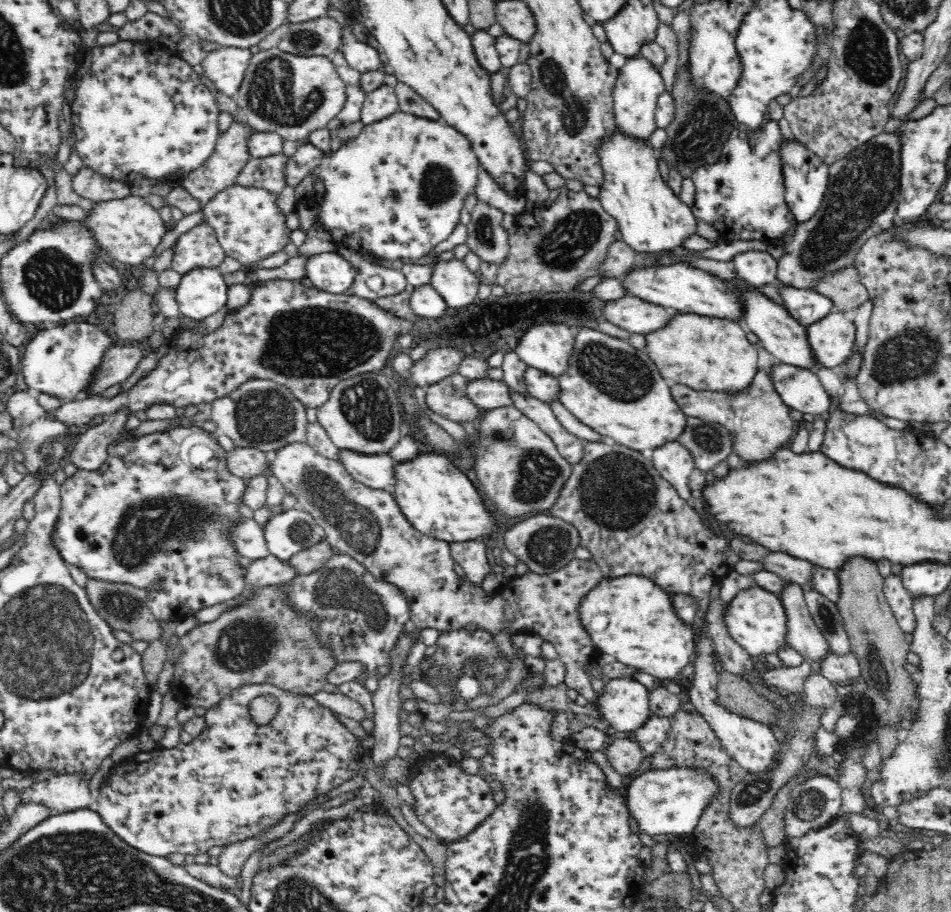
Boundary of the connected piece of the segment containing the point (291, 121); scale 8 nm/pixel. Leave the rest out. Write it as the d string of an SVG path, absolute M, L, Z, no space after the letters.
M273 47L253 54L234 99L254 132L276 132L284 140L297 141L337 118L347 101L345 90L334 63L326 56L293 55Z

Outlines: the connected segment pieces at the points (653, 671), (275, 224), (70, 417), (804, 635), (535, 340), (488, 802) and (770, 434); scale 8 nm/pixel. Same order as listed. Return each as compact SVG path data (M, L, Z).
M642 575L604 578L580 604L582 625L590 632L600 653L612 655L616 661L656 679L674 679L691 662L695 650L694 628L676 613L674 596L674 592Z
M235 183L206 202L206 206L201 209L204 223L216 234L226 256L235 258L244 267L258 266L258 262L280 250L284 251L291 244L293 230L287 225L286 216L278 206L278 197L279 194L260 186Z
M270 280L256 283L252 299L246 307L232 310L220 328L208 334L196 333L190 329L174 332L170 339L175 342L176 349L171 349L162 357L157 367L150 371L128 392L119 392L112 398L104 398L100 393L85 396L70 402L62 402L62 406L54 410L45 410L44 421L55 420L74 426L86 426L96 416L108 417L110 414L126 412L135 415L148 410L156 404L170 404L174 407L186 407L204 403L210 404L215 398L226 396L236 385L252 379L273 380L292 389L294 396L304 403L306 408L318 409L326 404L334 387L346 378L357 374L381 371L386 362L392 358L396 348L396 340L400 336L411 334L415 344L432 342L436 334L416 332L414 324L407 317L399 317L383 310L379 304L367 299L332 294L320 291L316 287L308 288L299 280Z
M790 582L780 594L788 617L789 644L808 662L820 667L822 660L834 656L835 652L829 640L814 624L802 594L803 589L804 586Z
M536 324L528 328L522 340L516 346L516 355L531 368L541 370L543 373L560 377L568 372L568 362L574 354L576 347L575 331L565 324Z
M423 748L419 750L422 750L422 756L411 762L410 784L408 784L414 796L411 808L416 818L445 843L468 836L485 822L486 818L490 818L490 814L498 806L492 796L487 776L483 773L468 774L460 762L448 763L434 752Z
M772 369L760 370L748 388L734 394L725 392L699 391L680 383L670 383L674 400L686 416L701 418L723 426L729 436L734 438L734 454L742 460L743 466L762 464L774 458L788 440L796 436L797 423L790 416L790 406L786 405L774 387Z

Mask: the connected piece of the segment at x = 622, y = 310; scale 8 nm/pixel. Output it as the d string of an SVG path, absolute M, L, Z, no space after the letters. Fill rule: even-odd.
M628 296L619 300L608 301L604 317L612 324L634 334L652 334L662 330L679 314L675 309L666 309L652 302Z

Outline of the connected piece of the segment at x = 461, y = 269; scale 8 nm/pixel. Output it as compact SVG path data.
M463 260L439 261L432 272L432 282L450 309L464 309L477 302L480 280Z

